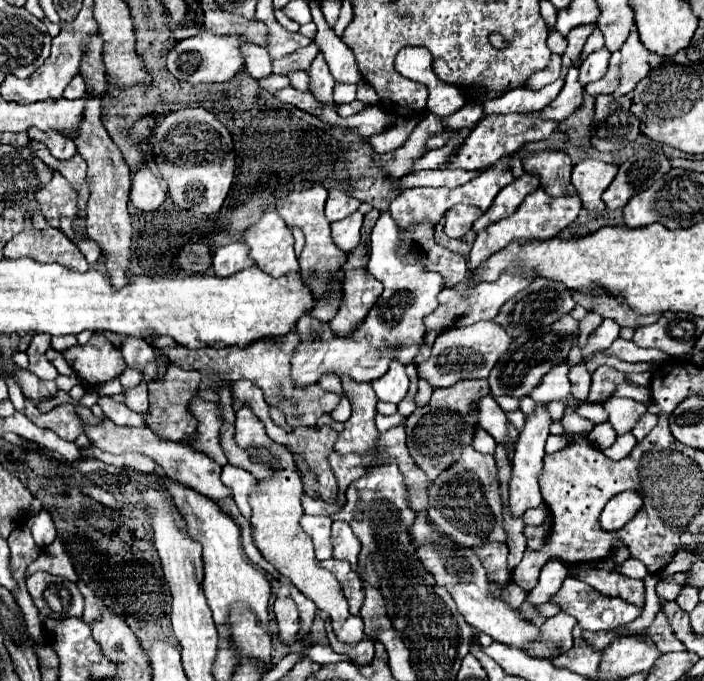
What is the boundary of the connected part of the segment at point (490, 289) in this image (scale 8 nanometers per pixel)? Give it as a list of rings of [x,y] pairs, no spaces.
[[[504,273],[504,275],[500,275],[500,279],[496,283],[478,283],[476,287],[470,289],[468,279],[466,279],[460,285],[456,285],[456,289],[444,289],[444,293],[440,293],[440,297],[438,297],[436,311],[432,311],[428,317],[424,317],[426,335],[430,331],[442,333],[442,331],[452,329],[452,327],[466,327],[466,325],[472,325],[476,321],[494,319],[498,315],[500,307],[504,305],[504,301],[508,301],[518,291],[522,291],[530,281],[532,281],[532,277],[520,277],[520,275]]]

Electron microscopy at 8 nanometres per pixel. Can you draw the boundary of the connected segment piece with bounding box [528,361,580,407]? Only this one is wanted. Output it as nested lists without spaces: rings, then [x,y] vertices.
[[[564,361],[564,365],[556,365],[556,369],[550,369],[544,375],[544,381],[540,381],[540,385],[536,385],[536,389],[532,389],[528,397],[540,403],[550,403],[554,399],[568,399],[570,407],[578,405],[580,401],[570,397],[570,381],[566,375],[568,375],[568,361]]]

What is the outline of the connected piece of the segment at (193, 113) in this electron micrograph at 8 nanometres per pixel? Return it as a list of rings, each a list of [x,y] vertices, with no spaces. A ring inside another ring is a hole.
[[[184,107],[160,121],[150,143],[154,163],[168,185],[172,201],[194,213],[218,213],[230,191],[236,165],[234,143],[228,129],[210,111],[202,107]]]

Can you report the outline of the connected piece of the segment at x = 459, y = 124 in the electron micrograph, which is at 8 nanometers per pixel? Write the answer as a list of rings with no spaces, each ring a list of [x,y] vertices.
[[[466,103],[456,113],[443,117],[442,122],[446,128],[450,129],[473,128],[484,117],[485,114],[480,104]]]

